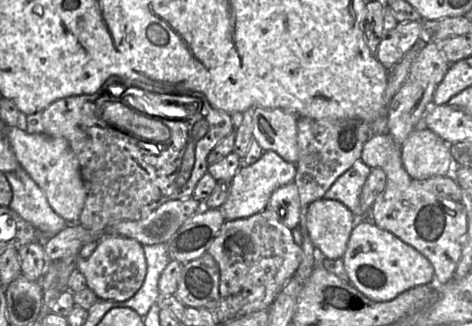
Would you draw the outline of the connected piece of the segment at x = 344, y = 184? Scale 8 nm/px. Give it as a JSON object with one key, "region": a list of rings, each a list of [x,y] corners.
{"region":[[[357,159],[330,186],[324,195],[324,199],[338,200],[350,209],[356,218],[366,218],[361,216],[360,193],[371,169],[362,159]]]}

